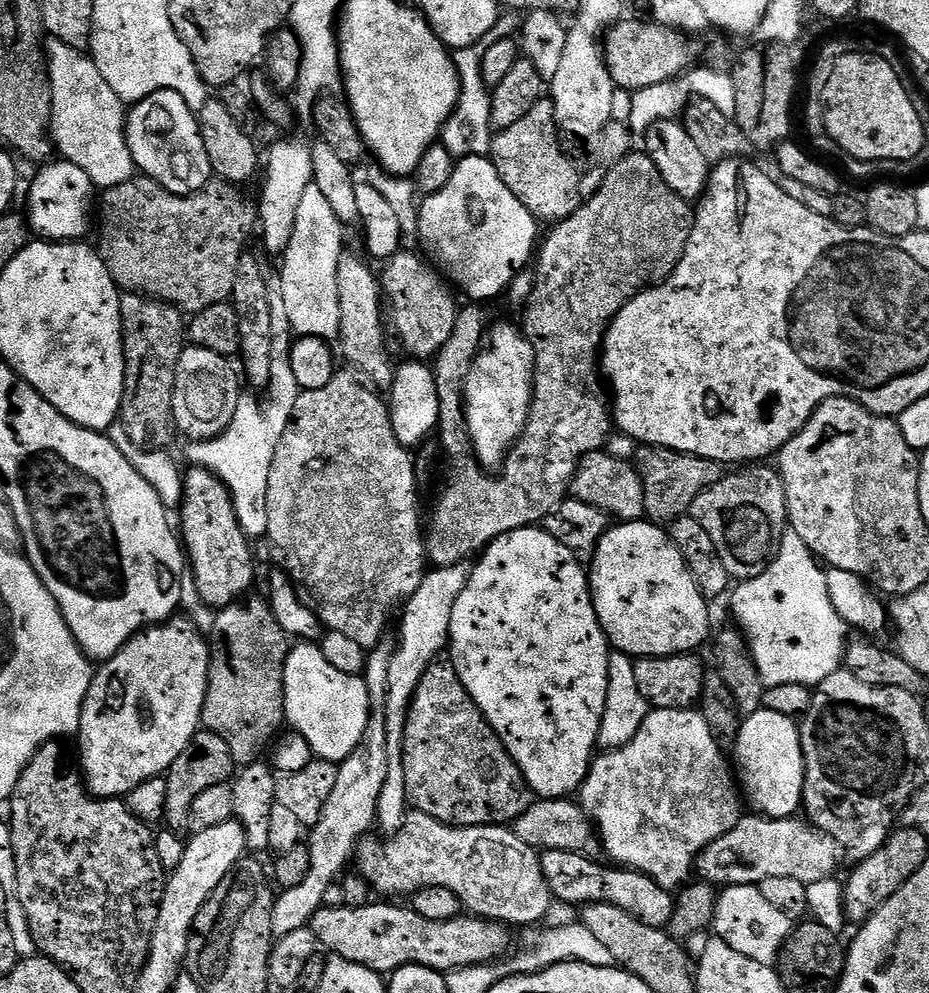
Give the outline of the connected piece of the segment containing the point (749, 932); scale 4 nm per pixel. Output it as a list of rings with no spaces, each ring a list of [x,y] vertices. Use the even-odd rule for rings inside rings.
[[[728,886],[723,889],[724,892],[720,897],[717,895],[716,913],[712,916],[711,931],[730,948],[736,950],[738,954],[746,954],[746,958],[750,958],[759,964],[769,966],[775,965],[780,958],[780,948],[784,945],[784,940],[792,933],[793,921],[788,921],[789,913],[783,907],[772,907],[772,905],[764,900],[762,894],[756,886]]]

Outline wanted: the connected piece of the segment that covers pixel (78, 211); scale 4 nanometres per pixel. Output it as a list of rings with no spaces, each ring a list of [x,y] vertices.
[[[59,162],[60,164],[48,164],[45,163],[43,167],[44,169],[41,170],[40,173],[37,174],[36,177],[32,180],[32,185],[28,188],[28,216],[26,215],[26,224],[29,229],[33,233],[35,231],[38,235],[37,237],[43,238],[45,241],[48,242],[80,242],[85,239],[84,235],[89,235],[90,232],[90,224],[88,228],[88,190],[90,191],[89,185],[86,183],[86,179],[84,177],[84,173],[80,172],[73,164],[67,162]]]

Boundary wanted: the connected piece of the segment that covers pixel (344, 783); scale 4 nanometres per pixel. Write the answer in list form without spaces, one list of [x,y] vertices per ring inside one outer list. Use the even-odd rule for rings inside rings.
[[[385,741],[368,746],[359,743],[338,766],[334,786],[327,796],[315,824],[311,827],[306,847],[306,869],[301,881],[294,887],[285,889],[273,908],[272,933],[275,937],[286,938],[303,931],[320,907],[327,887],[337,878],[353,846],[369,830],[378,816],[380,791],[389,783],[389,751]]]

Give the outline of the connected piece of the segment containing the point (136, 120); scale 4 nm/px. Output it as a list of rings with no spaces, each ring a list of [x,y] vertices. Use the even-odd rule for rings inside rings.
[[[176,90],[161,91],[158,99],[160,99],[161,105],[156,98],[137,100],[131,105],[132,114],[126,118],[126,141],[135,167],[137,169],[143,167],[141,173],[163,190],[176,192],[180,190],[179,187],[187,178],[192,164],[188,161],[186,153],[175,152],[172,149],[172,140],[168,137],[168,131],[172,128],[172,120],[176,124],[182,124],[191,116],[193,119],[194,112],[188,109],[187,102],[176,93]]]

